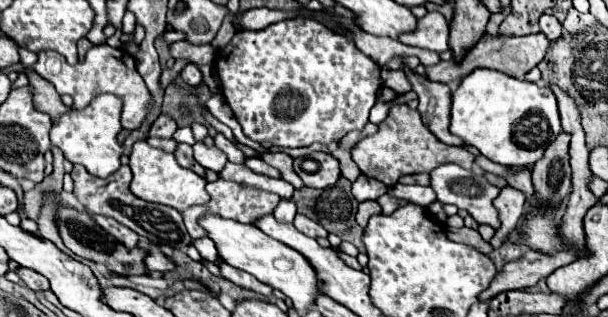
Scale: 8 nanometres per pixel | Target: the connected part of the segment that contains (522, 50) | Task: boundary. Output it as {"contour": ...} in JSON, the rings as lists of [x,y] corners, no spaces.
{"contour":[[[541,32],[533,34],[533,36],[521,36],[521,38],[483,38],[481,42],[477,42],[475,50],[469,50],[469,54],[459,64],[449,60],[449,62],[439,62],[435,66],[427,66],[425,78],[431,82],[451,84],[451,82],[457,82],[457,80],[469,76],[475,68],[489,68],[489,70],[499,70],[503,74],[509,74],[509,76],[521,80],[531,68],[535,68],[541,62],[549,44],[551,42]]]}

